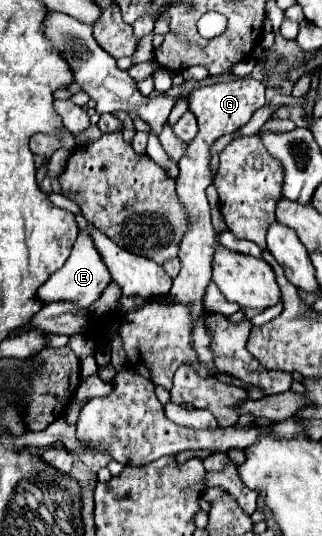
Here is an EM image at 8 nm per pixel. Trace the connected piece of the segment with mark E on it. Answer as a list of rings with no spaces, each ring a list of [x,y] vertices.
[[[77,236],[69,260],[61,270],[51,274],[49,280],[39,288],[37,300],[41,304],[71,302],[77,308],[91,308],[91,304],[101,296],[101,292],[107,288],[109,282],[111,282],[111,276],[107,276],[107,268],[103,260],[99,260],[99,254],[95,252],[95,248],[91,248],[91,240],[87,240],[87,236]]]

